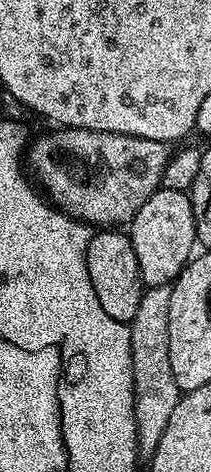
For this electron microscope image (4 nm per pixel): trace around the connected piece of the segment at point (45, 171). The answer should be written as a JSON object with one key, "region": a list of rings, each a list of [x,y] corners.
{"region":[[[58,127],[55,130],[55,133],[46,133],[29,142],[30,165],[38,176],[37,184],[46,188],[45,196],[75,221],[84,221],[91,227],[125,226],[134,220],[140,207],[144,207],[144,203],[148,203],[150,196],[161,186],[164,167],[172,156],[171,150],[166,150],[162,142],[165,140],[154,135],[97,133],[94,129]]]}

